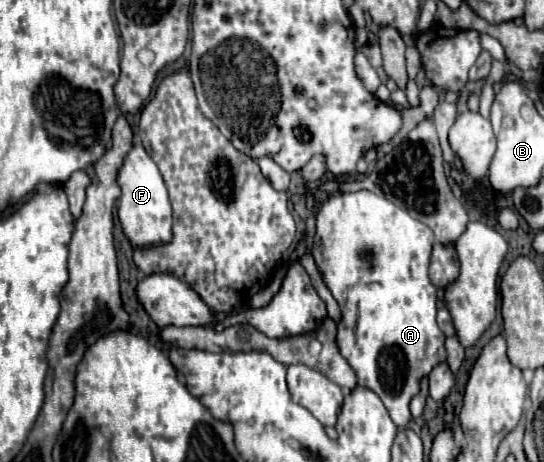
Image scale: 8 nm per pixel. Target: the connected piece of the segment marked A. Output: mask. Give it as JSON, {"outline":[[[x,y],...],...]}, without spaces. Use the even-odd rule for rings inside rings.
{"outline":[[[369,190],[337,194],[329,198],[317,214],[317,232],[311,254],[323,282],[341,308],[337,348],[355,370],[357,382],[371,388],[383,400],[397,426],[407,426],[413,420],[409,402],[419,392],[423,376],[427,376],[435,364],[445,362],[445,336],[435,322],[437,288],[427,274],[433,244],[435,236],[431,228]]]}

